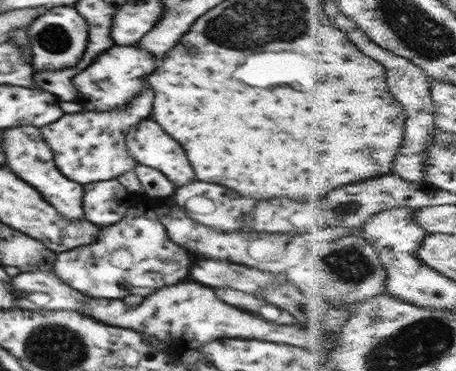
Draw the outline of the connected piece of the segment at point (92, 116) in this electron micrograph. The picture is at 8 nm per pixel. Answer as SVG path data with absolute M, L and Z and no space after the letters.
M150 86L132 102L128 108L120 112L84 112L84 114L64 114L60 120L40 127L42 139L53 152L57 169L70 180L85 185L103 180L116 179L138 165L126 147L126 133L135 127L142 118L146 118L152 110L154 92Z

